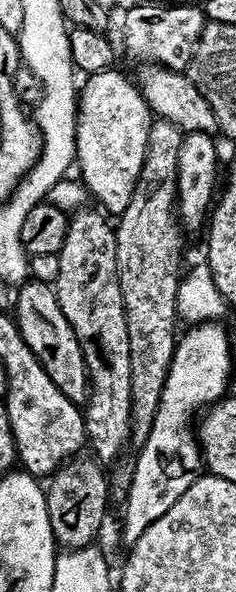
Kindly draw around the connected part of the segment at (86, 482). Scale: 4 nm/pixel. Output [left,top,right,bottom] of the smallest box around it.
[46,458,110,551]

